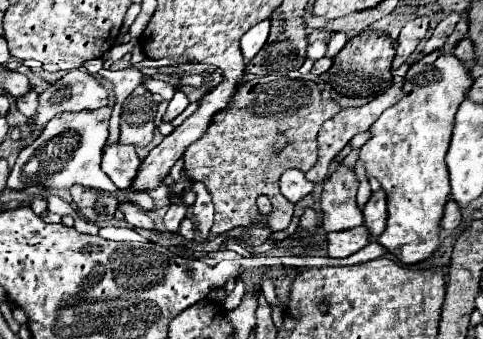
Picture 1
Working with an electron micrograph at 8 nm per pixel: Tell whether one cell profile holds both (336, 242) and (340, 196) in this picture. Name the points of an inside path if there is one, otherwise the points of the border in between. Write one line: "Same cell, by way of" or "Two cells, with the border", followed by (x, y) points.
Two cells, with the border (328, 234), (332, 232), (349, 231), (349, 229), (356, 229), (357, 227), (360, 227), (364, 224)

